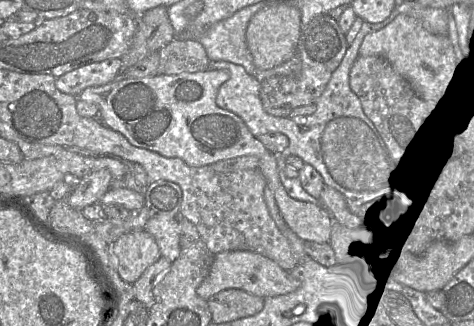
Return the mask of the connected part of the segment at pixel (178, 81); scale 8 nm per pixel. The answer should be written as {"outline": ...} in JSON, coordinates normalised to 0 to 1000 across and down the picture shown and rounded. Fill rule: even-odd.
{"outline":[[[447,212],[373,230],[323,230],[186,267],[160,298],[165,310],[203,319],[209,331],[207,365],[257,411],[281,448],[354,485],[382,485],[401,509],[441,509],[511,479],[542,482],[544,521],[559,543],[563,574],[580,595],[610,699],[639,739],[698,745],[700,666],[694,647],[679,626],[614,607],[589,546],[586,475],[568,463],[527,405],[508,359],[458,322],[460,273],[483,239],[479,215]]]}

